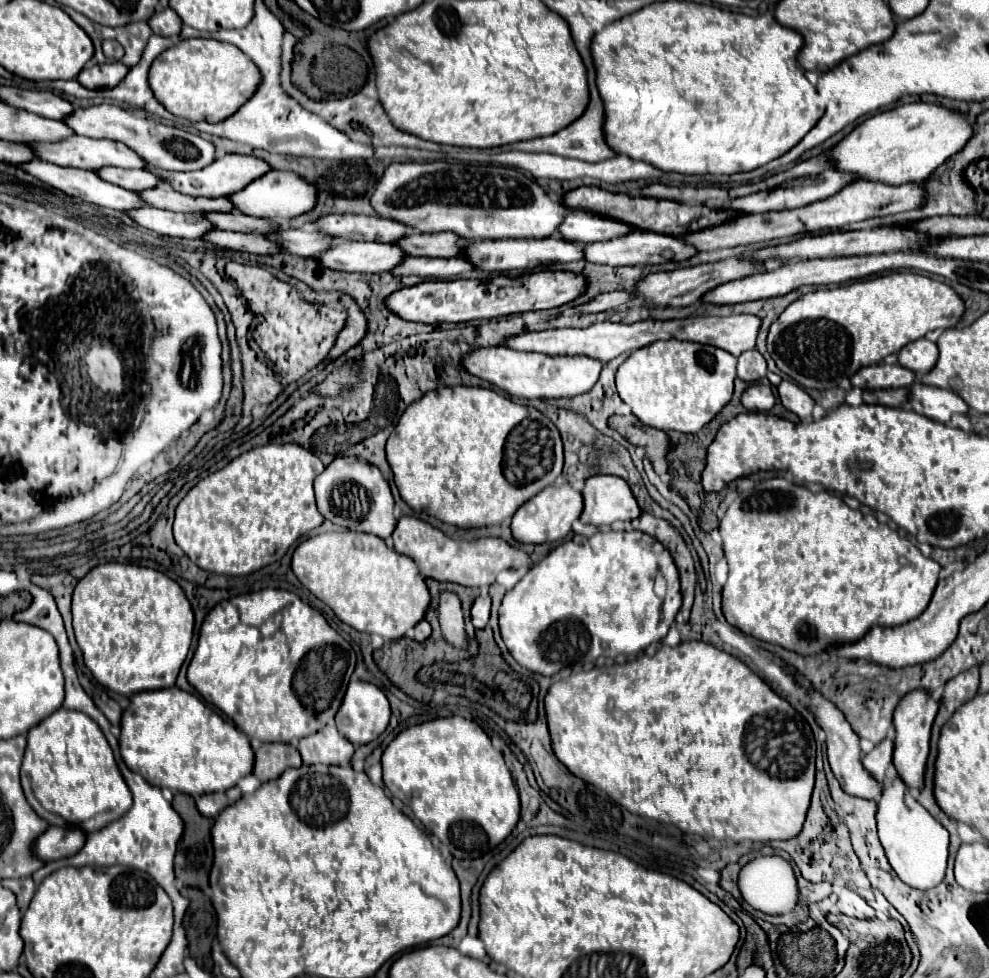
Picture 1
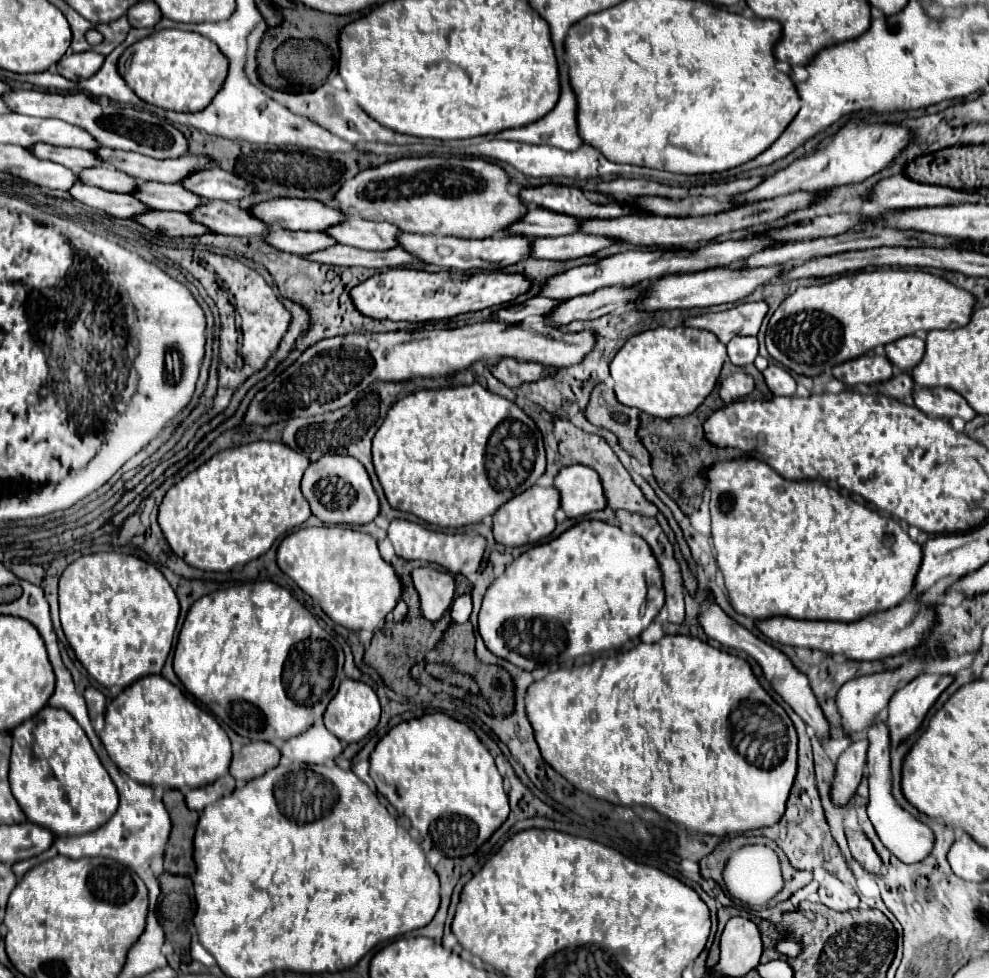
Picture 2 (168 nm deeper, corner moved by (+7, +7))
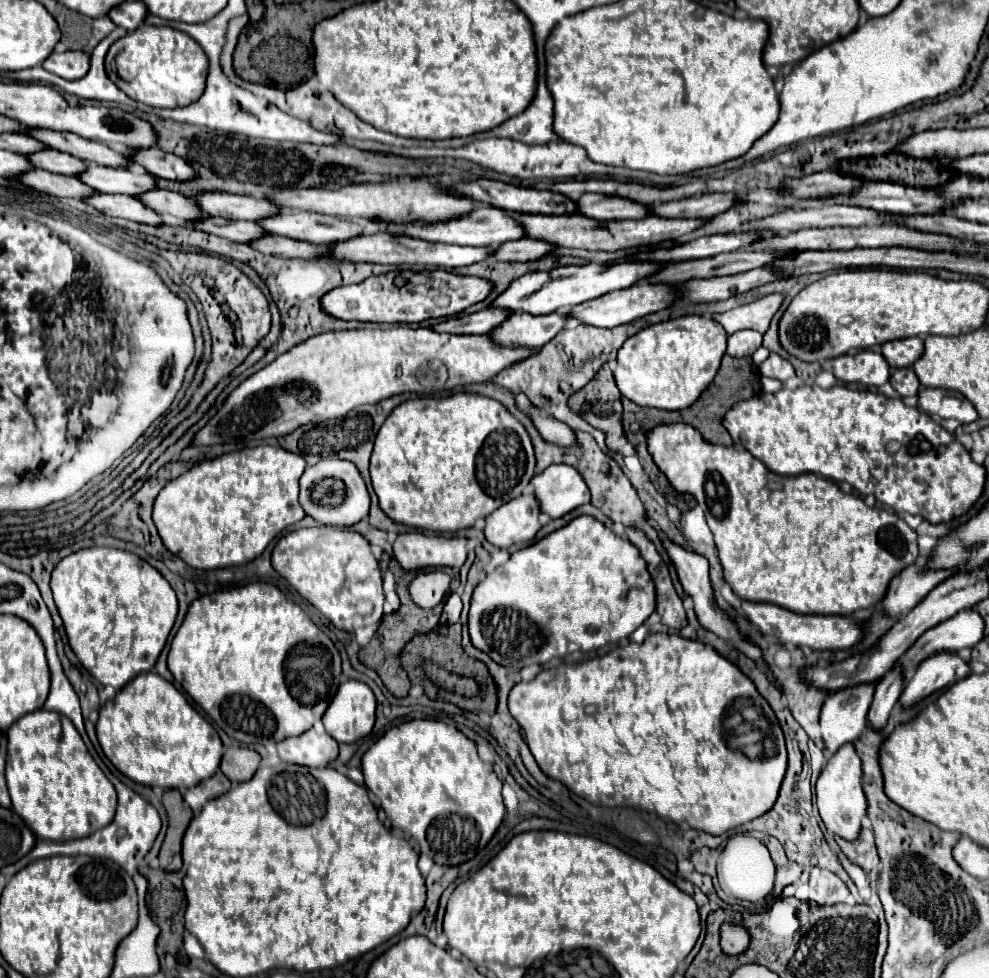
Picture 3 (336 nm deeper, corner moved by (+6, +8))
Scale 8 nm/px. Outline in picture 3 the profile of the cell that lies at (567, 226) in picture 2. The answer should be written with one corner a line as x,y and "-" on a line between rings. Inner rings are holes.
479,204
479,208
471,216
463,216
463,220
455,220
455,224
439,224
439,228
423,228
423,224
411,224
411,228
387,228
387,230
395,234
401,230
407,236
471,247
501,246
507,240
517,240
525,236
525,228
513,218
511,212
491,204

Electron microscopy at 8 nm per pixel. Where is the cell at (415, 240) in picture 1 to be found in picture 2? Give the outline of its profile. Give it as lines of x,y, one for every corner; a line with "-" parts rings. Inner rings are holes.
348,217
342,225
324,229
328,237
334,237
340,245
350,245
356,249
382,251
396,247
396,235
400,233
390,223
374,223
360,217

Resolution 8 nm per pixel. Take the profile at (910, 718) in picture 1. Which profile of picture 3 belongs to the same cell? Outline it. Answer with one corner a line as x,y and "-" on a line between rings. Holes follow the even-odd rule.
951,652
935,654
927,658
923,666
917,668
913,678
905,682
899,704
903,708
911,708
923,698
931,696
933,692
947,688
949,684
955,684
969,674
971,674
971,668
961,656
951,654

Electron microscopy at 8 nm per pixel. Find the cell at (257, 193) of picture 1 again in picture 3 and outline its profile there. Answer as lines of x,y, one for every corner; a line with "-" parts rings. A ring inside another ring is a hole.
149,148
149,152
137,152
131,160
141,168
145,168
147,172
151,172
153,176
165,180
191,182
199,176
197,170
191,168
191,164
187,164
183,158
163,152
159,148

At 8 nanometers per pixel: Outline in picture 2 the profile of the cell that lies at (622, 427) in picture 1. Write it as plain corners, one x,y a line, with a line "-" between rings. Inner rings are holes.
596,385
586,405
586,419
592,425
606,427
608,431
612,431
626,453
630,453
640,465
648,465
650,455
636,437
638,413
640,413
638,409
630,409
622,405
616,399
614,391
606,389
606,385

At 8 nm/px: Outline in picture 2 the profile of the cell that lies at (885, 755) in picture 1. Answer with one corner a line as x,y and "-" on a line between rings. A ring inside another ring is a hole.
858,739
838,757
830,789
830,797
836,807
848,805
852,795
856,793
856,787
862,779
862,767
866,763
866,751
868,751
868,739

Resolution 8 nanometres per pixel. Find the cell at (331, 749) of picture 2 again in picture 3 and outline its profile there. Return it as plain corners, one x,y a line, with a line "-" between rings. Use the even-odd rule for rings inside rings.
307,730
301,736
281,740
277,744
277,752
283,762
311,766
311,764
329,764
331,760
335,760
339,746
329,734

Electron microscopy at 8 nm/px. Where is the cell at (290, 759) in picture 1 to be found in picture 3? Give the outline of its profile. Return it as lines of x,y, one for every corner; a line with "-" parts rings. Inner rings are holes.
227,748
221,760
223,774
233,782
247,782
261,764
261,756
251,748

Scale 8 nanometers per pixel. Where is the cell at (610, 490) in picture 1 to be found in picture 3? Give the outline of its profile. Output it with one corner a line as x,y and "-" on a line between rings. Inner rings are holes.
567,464
547,468
537,474
531,484
535,486
535,496
541,502
543,512
551,518
561,518
577,506
591,502
591,492
583,476

